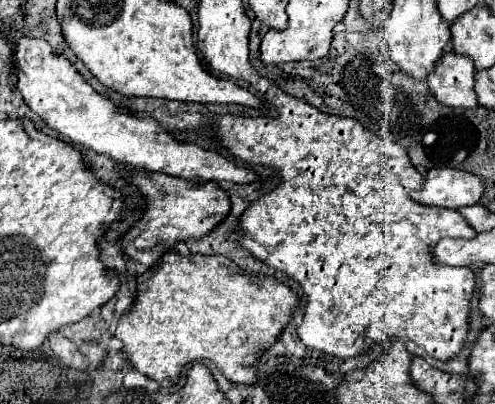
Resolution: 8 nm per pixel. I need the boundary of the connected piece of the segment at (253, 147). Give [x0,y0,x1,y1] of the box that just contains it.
[214,80,476,360]

